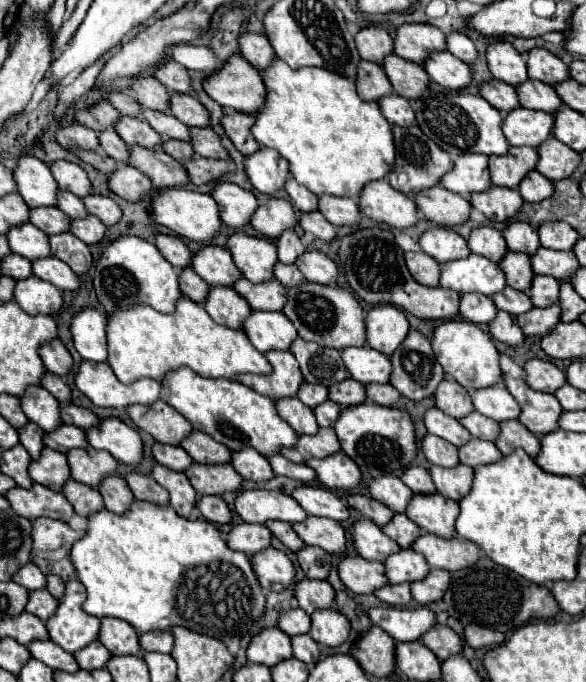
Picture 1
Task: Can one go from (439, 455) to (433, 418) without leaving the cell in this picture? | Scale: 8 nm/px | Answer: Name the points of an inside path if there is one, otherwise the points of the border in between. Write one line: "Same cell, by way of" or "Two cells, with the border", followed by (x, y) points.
Two cells, with the border (427, 432), (437, 435), (438, 437), (442, 437), (442, 439), (449, 441), (450, 443), (452, 443), (452, 445), (455, 445), (459, 448)

